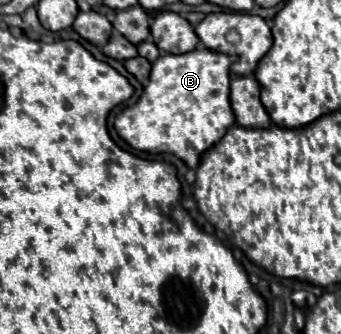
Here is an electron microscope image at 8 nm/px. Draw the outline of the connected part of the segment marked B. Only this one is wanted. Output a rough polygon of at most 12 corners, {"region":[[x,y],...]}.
{"region":[[162,53],[114,121],[134,149],[196,169],[234,125],[230,65]]}

